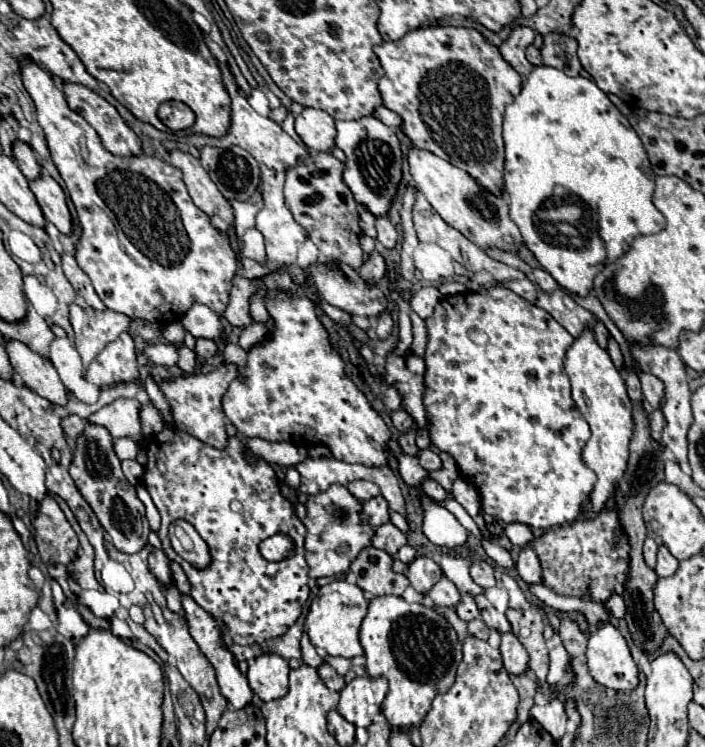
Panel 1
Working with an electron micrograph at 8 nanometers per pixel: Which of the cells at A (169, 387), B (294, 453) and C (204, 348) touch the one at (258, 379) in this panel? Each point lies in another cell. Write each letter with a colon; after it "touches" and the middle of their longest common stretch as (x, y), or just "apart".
A: touches (224, 394)
B: touches (278, 441)
C: apart

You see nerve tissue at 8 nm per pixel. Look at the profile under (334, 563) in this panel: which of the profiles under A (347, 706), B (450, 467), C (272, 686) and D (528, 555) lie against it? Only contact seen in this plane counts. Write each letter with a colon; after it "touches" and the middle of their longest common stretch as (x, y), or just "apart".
A: apart
B: apart
C: apart
D: apart

